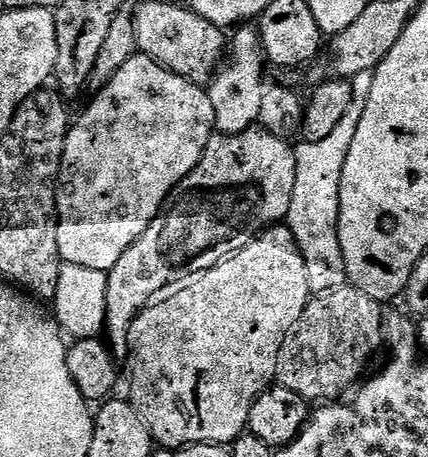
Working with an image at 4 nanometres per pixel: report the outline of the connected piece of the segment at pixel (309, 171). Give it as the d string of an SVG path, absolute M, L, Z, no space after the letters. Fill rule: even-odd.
M361 72L352 77L352 106L348 106L344 118L332 129L328 138L320 142L294 144L296 186L292 186L292 206L288 206L284 224L292 230L292 238L296 238L296 246L302 251L311 293L336 290L336 286L347 283L344 250L340 250L338 237L340 174L344 174L344 158L348 158L352 138L356 138L356 126L360 126L364 106L368 106L368 94L372 94L373 81L373 72Z

